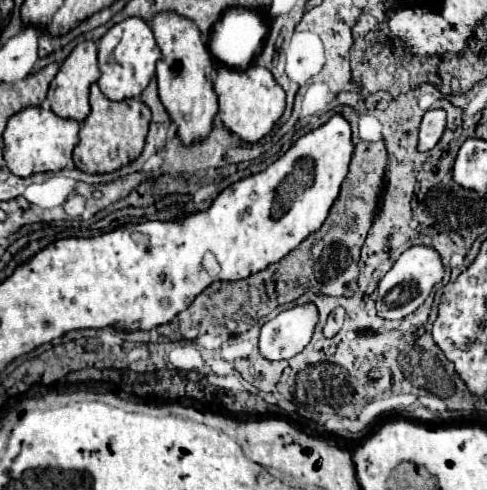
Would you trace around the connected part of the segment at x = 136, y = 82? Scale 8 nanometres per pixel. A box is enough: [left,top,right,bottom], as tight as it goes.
[97,17,161,101]

